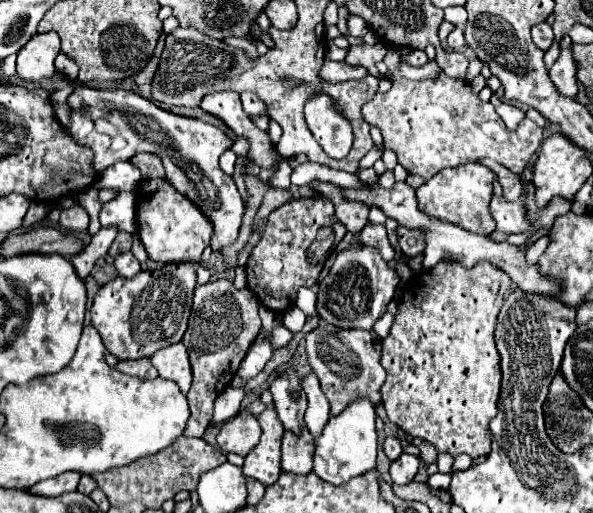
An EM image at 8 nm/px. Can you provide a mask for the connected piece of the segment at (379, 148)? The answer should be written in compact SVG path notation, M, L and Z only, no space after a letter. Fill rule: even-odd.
M376 145L370 153L366 153L364 157L362 157L362 161L360 161L360 167L362 169L368 169L368 167L372 167L380 157L382 157L382 153L384 153L384 145Z

